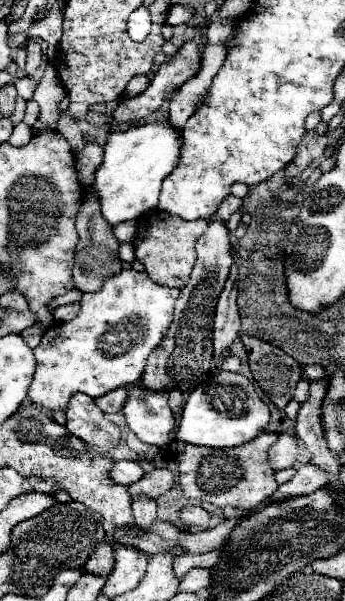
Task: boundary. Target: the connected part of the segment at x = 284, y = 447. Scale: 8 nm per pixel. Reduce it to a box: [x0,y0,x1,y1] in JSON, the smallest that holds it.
[269,434,297,472]

